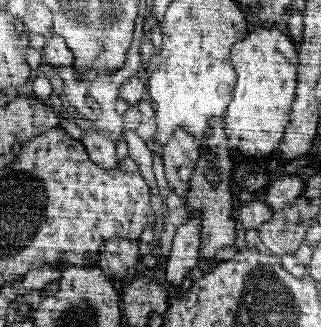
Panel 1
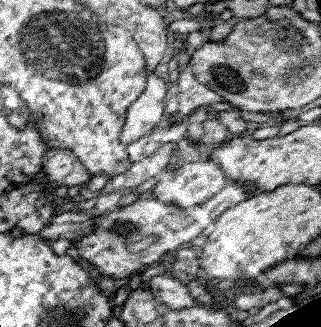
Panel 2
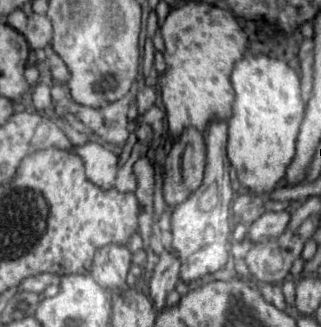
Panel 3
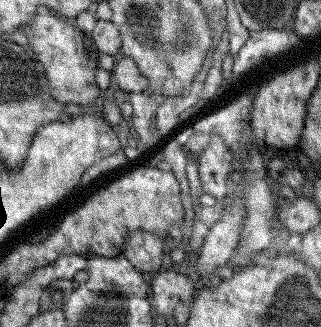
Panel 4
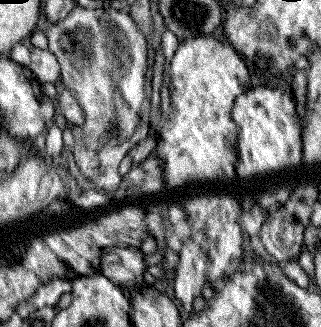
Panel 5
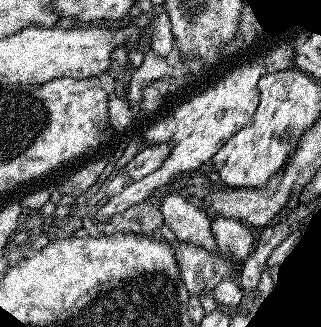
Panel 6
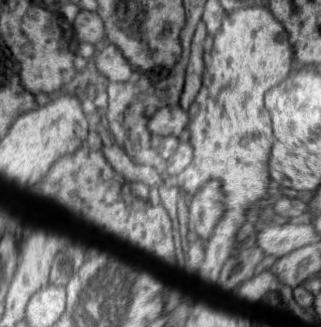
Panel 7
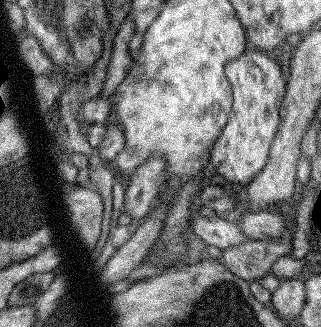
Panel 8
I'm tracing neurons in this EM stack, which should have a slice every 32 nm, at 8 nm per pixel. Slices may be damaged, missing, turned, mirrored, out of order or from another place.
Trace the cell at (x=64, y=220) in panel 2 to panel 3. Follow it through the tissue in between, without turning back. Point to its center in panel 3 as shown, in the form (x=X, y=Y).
(x=166, y=276)

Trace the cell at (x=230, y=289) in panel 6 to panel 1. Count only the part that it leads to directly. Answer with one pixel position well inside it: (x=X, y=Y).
(x=318, y=233)

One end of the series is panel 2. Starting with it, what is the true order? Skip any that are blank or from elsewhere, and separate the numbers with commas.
2, 3, 5, 1, 4, 8, 7, 6

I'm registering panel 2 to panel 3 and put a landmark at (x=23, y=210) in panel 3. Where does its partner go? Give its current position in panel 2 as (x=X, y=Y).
(x=82, y=47)

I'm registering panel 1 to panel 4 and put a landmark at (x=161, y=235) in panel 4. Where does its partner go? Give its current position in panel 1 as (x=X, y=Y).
(x=135, y=242)

